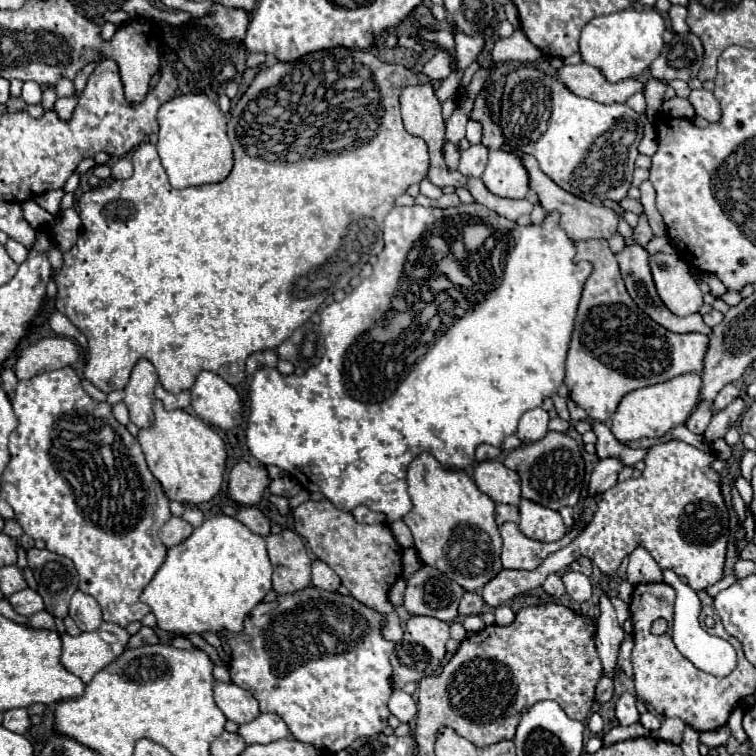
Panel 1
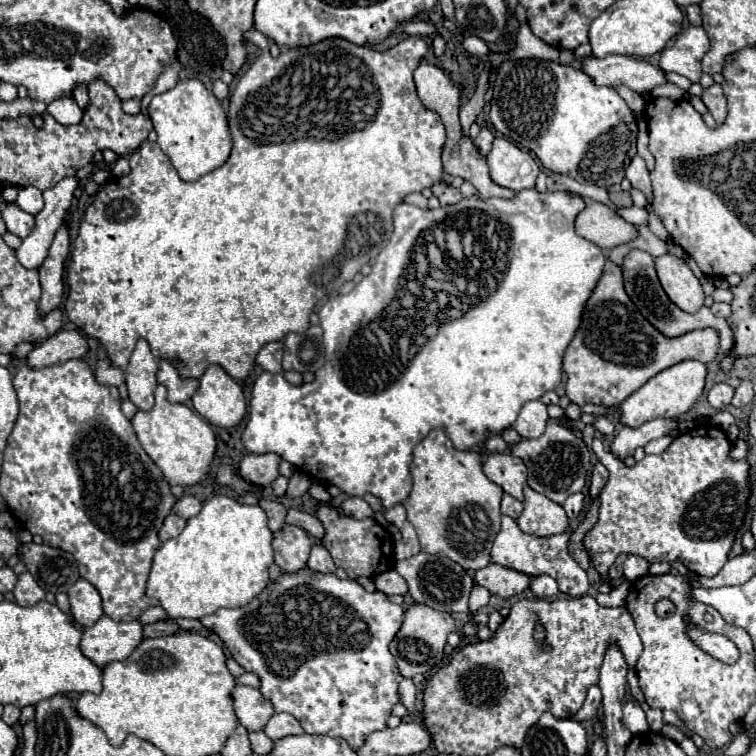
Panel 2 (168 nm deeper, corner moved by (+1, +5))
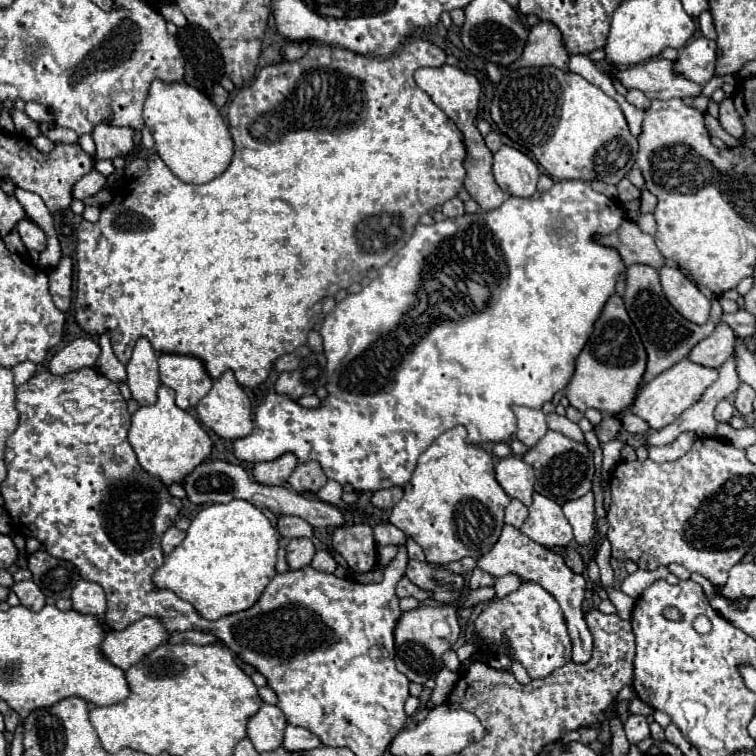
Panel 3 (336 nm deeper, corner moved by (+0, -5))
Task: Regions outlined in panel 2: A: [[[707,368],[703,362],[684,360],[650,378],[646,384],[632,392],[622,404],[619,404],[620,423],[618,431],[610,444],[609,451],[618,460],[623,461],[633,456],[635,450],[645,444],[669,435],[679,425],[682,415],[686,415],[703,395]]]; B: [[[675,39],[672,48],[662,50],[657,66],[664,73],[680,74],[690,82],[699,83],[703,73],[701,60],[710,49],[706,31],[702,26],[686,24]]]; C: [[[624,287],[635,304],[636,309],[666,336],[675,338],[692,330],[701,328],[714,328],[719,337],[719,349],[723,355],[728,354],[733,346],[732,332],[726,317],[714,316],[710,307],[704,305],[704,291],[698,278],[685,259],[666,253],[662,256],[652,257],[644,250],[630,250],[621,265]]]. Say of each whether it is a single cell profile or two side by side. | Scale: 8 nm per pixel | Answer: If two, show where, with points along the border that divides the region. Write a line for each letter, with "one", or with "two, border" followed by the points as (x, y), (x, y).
A: two, border (678, 420), (656, 418), (637, 427), (620, 427)
B: one
C: two, border (655, 259), (656, 277), (663, 291), (674, 303), (683, 311), (690, 313), (703, 305)

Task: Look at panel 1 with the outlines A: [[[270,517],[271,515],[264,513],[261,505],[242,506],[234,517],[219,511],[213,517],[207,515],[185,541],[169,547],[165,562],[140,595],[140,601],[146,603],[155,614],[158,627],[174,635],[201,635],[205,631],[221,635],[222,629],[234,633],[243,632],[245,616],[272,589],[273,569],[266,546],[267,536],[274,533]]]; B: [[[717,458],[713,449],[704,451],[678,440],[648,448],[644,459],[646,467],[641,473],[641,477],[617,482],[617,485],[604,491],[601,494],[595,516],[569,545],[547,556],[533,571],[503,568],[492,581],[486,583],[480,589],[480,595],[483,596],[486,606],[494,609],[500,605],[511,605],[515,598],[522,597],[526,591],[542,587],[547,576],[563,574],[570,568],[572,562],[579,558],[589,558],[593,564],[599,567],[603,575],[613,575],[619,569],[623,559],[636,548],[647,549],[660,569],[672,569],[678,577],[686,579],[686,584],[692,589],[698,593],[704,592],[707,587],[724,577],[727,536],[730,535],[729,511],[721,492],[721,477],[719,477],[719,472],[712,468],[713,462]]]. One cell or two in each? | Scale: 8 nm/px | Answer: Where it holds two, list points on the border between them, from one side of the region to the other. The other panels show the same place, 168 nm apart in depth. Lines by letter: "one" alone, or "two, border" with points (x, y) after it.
A: two, border (234, 517), (250, 530), (265, 538)
B: one

